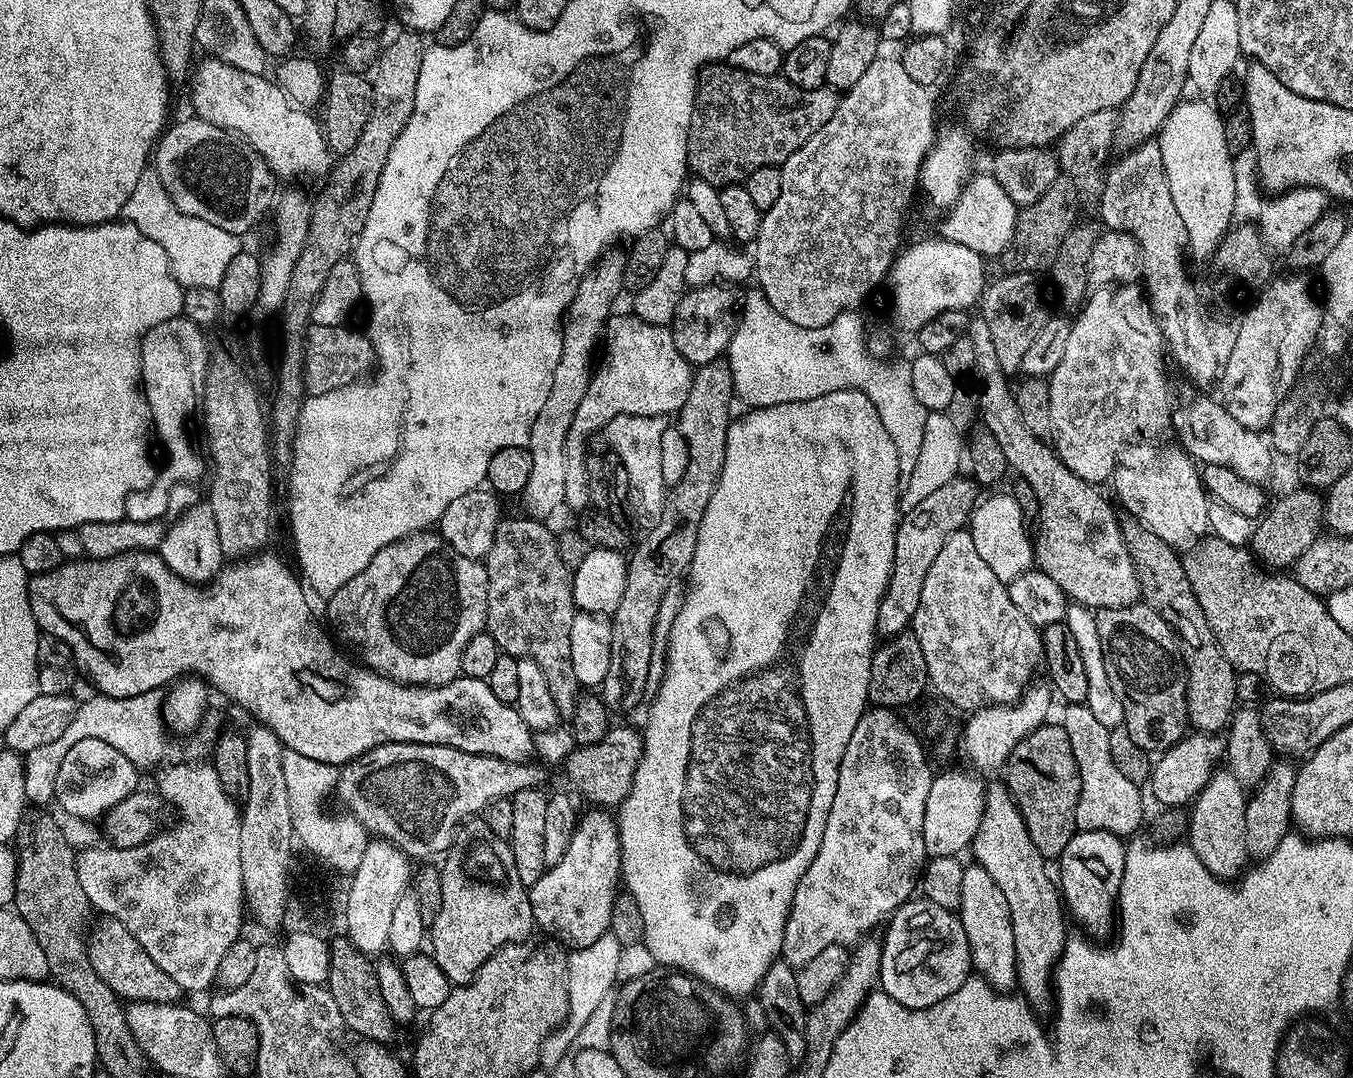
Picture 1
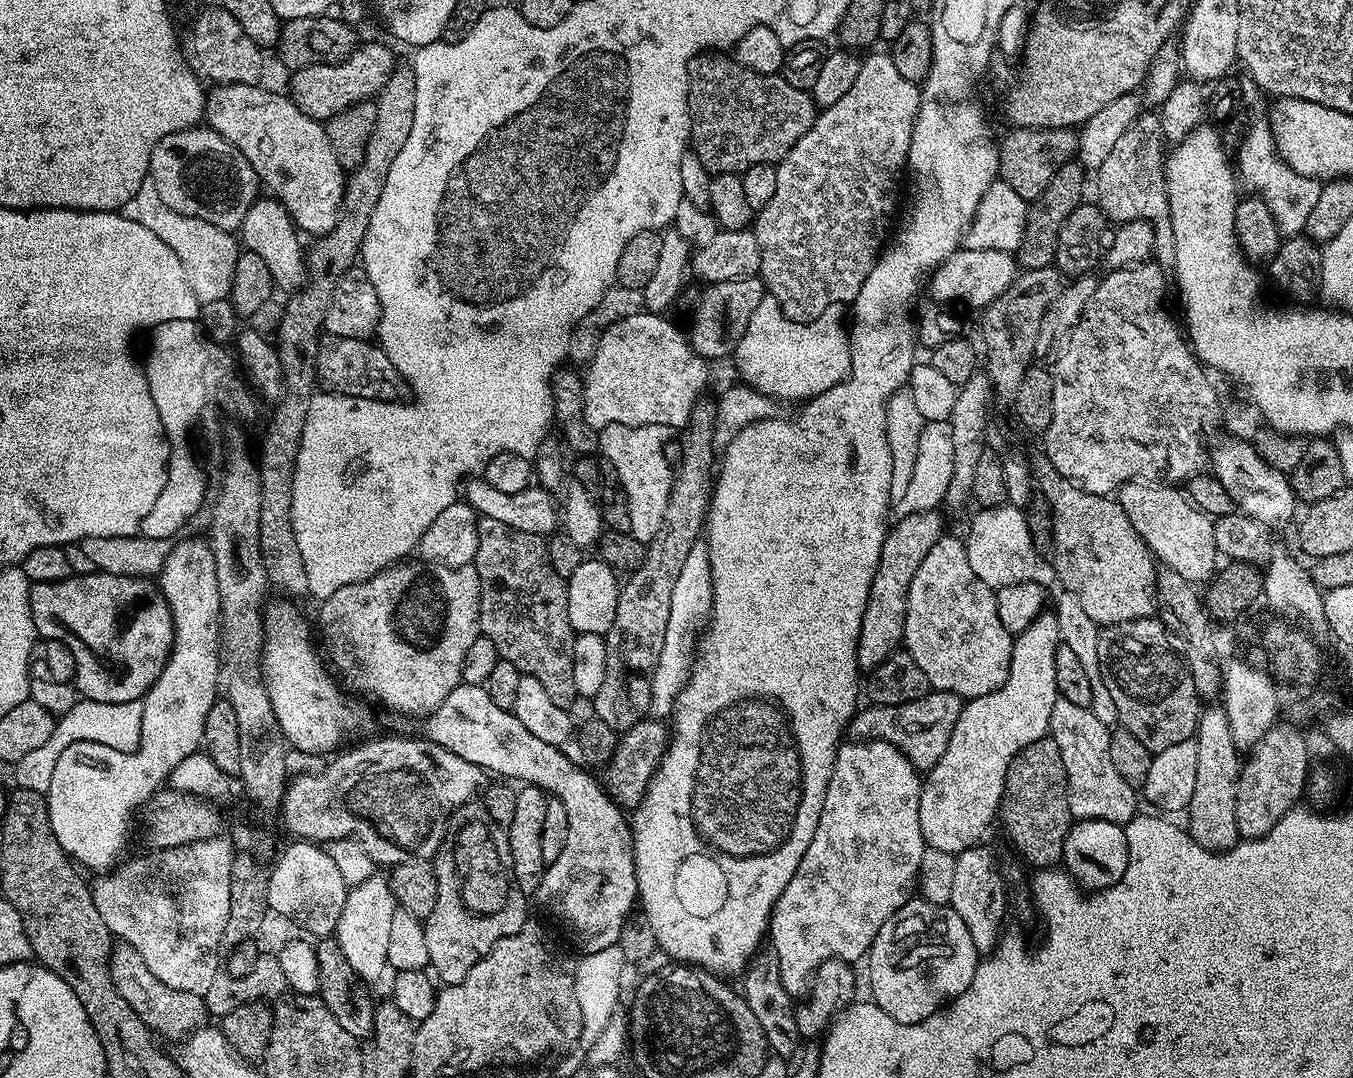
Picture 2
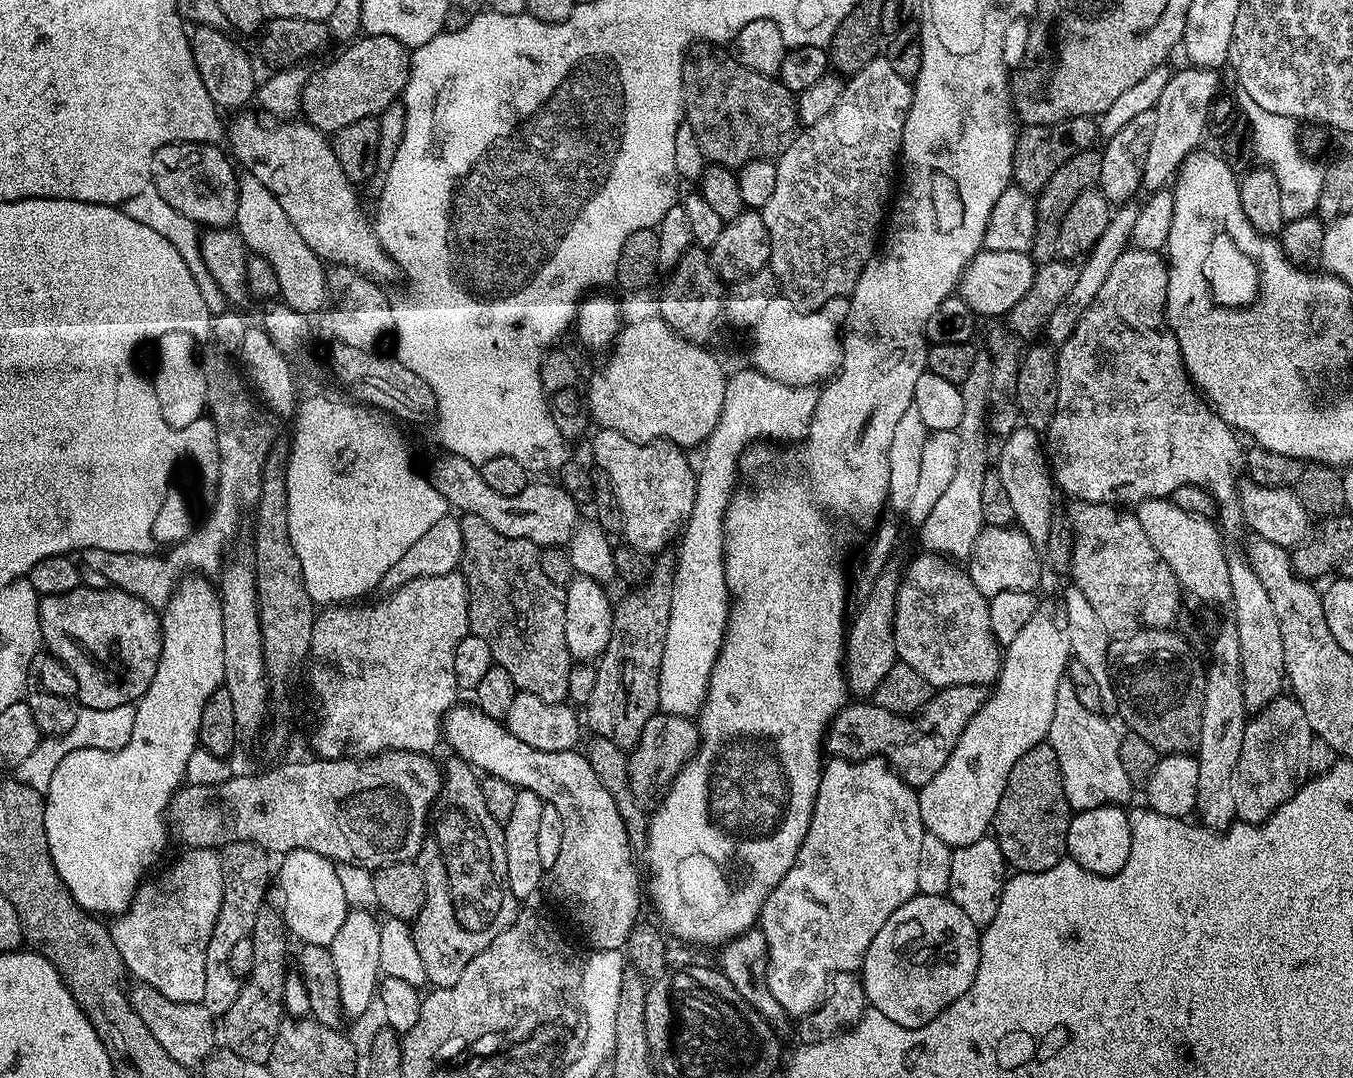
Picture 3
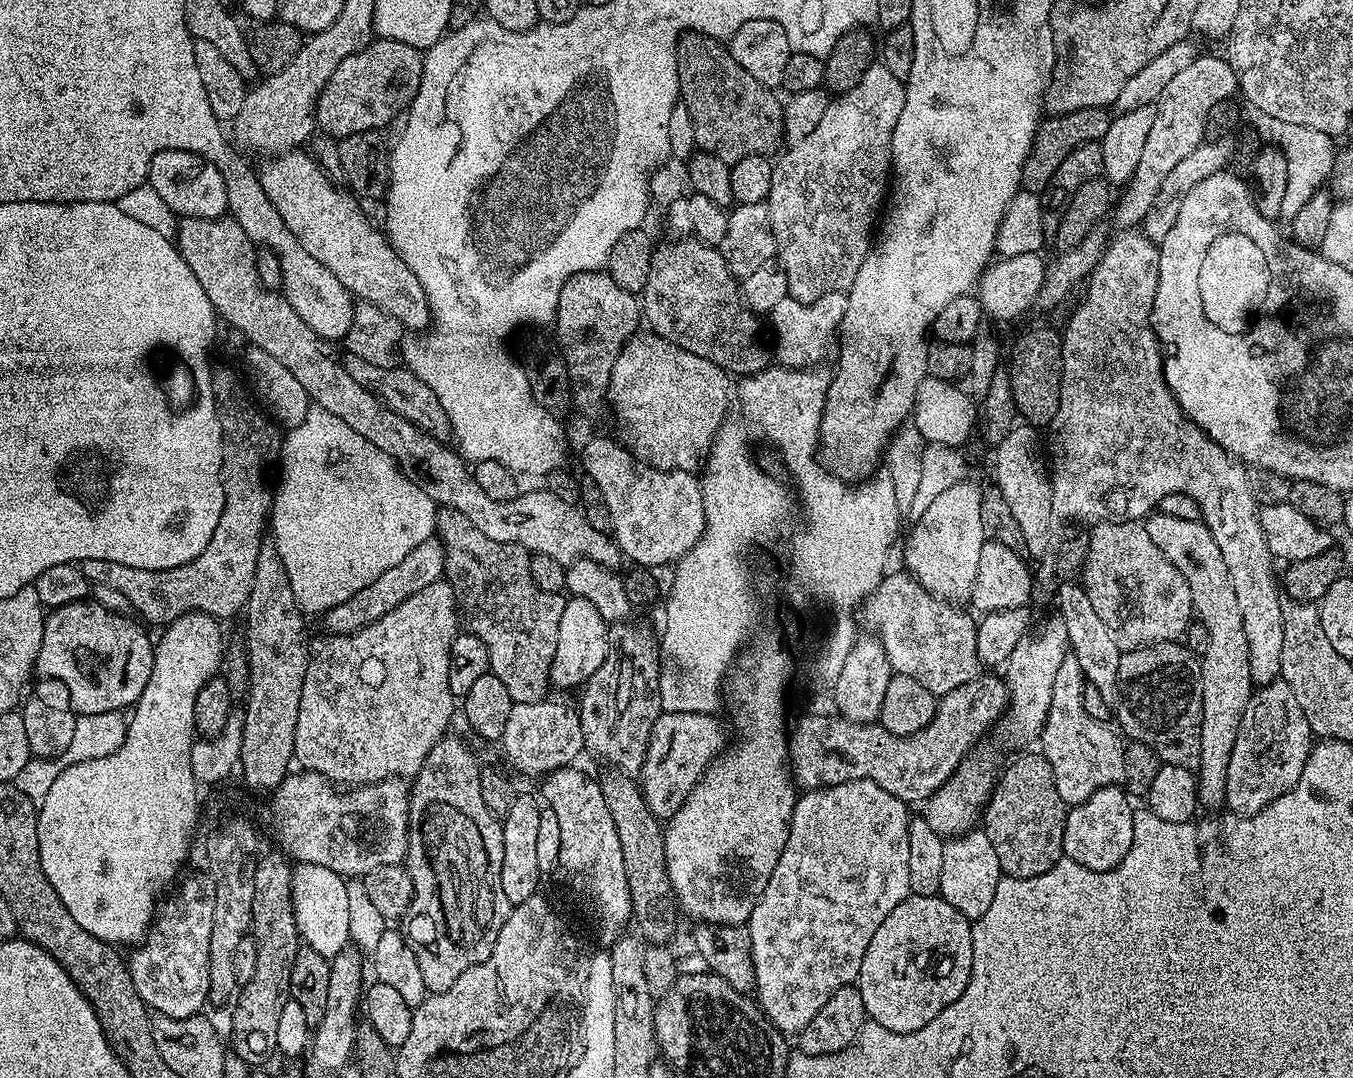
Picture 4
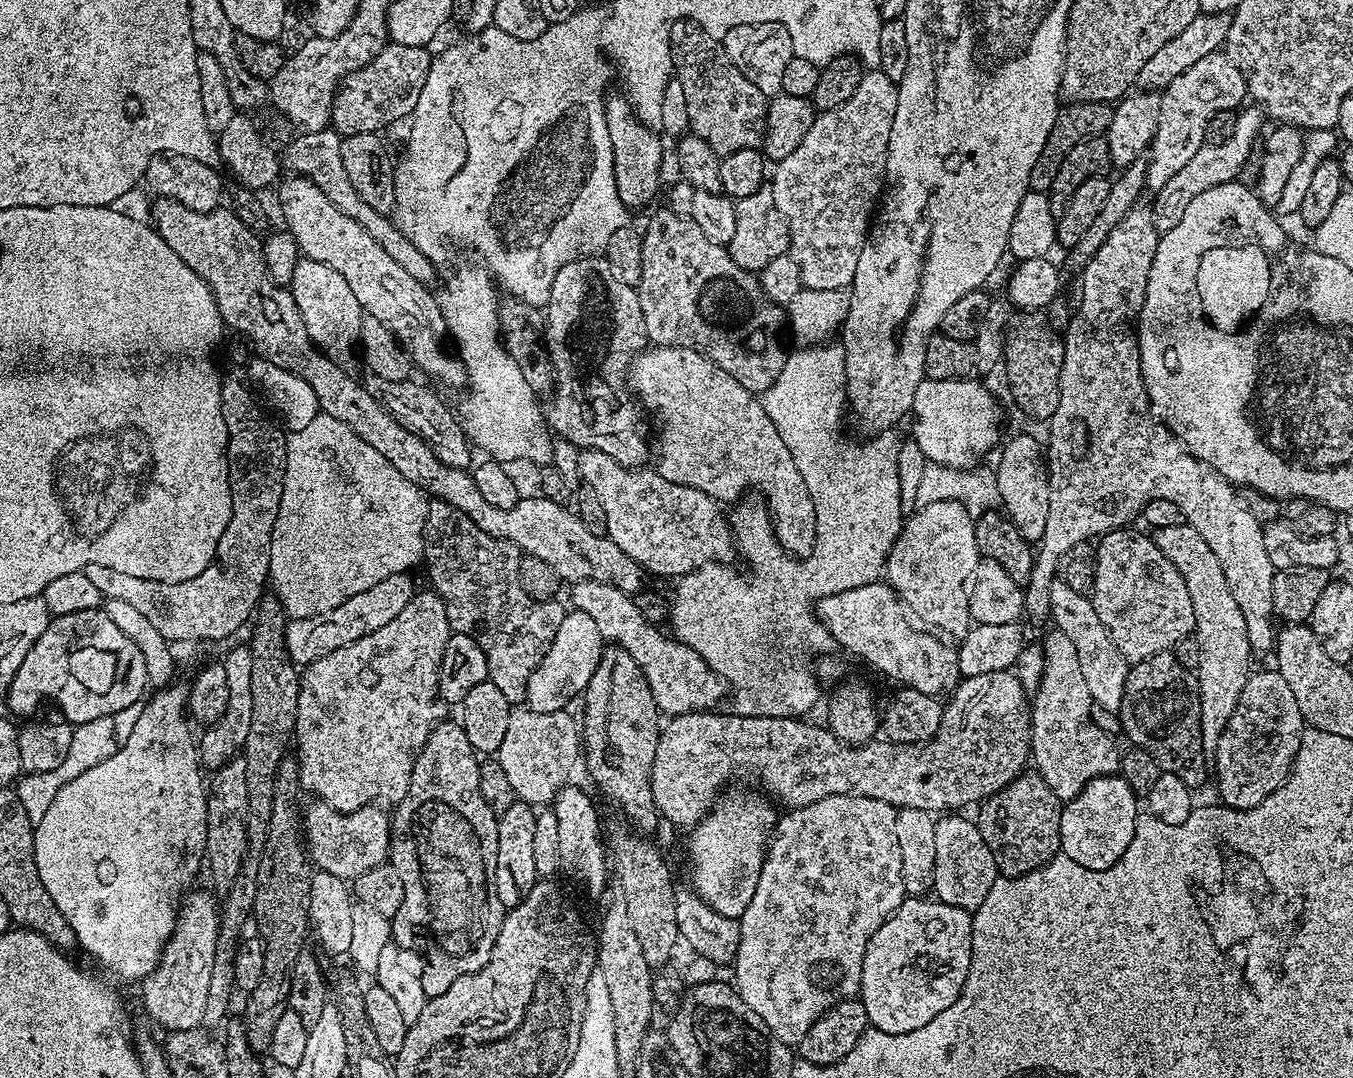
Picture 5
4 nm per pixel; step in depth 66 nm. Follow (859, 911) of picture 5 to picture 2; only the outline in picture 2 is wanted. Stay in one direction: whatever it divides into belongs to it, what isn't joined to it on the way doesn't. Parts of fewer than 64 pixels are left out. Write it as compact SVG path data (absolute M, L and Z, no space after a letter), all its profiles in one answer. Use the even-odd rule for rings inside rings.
M865 740L863 742L841 743L836 749L834 770L830 774L830 786L826 790L826 798L822 802L822 814L818 818L818 830L814 830L814 838L810 838L810 846L806 846L806 854L802 854L802 862L798 862L798 870L794 870L794 878L790 878L790 886L782 890L778 902L772 911L772 918L768 921L767 935L770 937L770 946L778 954L778 970L782 974L782 986L794 998L807 993L812 973L822 962L830 958L838 958L849 962L863 961L872 946L872 939L882 930L882 926L898 911L902 905L913 899L918 888L920 863L925 850L922 829L919 825L918 804L922 783L921 773L913 766L897 748L885 740Z

